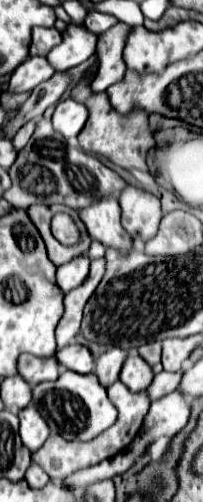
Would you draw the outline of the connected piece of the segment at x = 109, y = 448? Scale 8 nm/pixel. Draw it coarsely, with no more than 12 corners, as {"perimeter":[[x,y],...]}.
{"perimeter":[[107,386],[117,422],[89,442],[51,434],[33,454],[51,480],[107,460],[143,426],[151,398]]}

